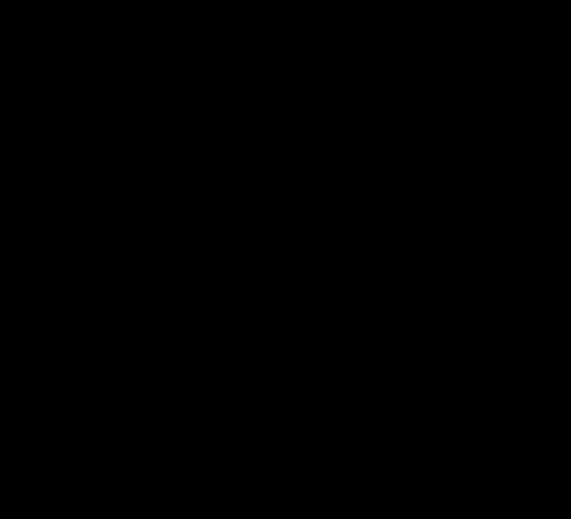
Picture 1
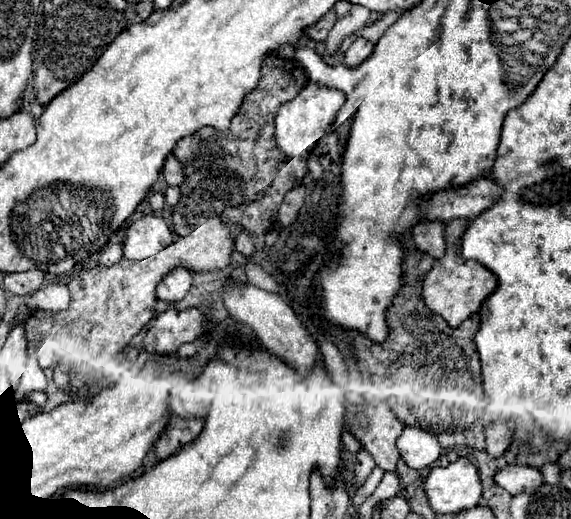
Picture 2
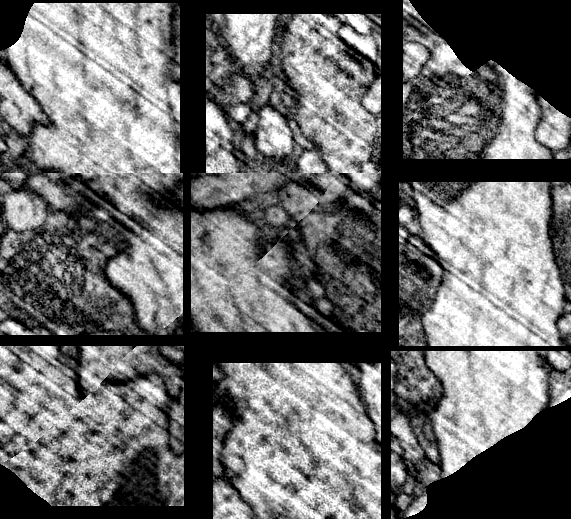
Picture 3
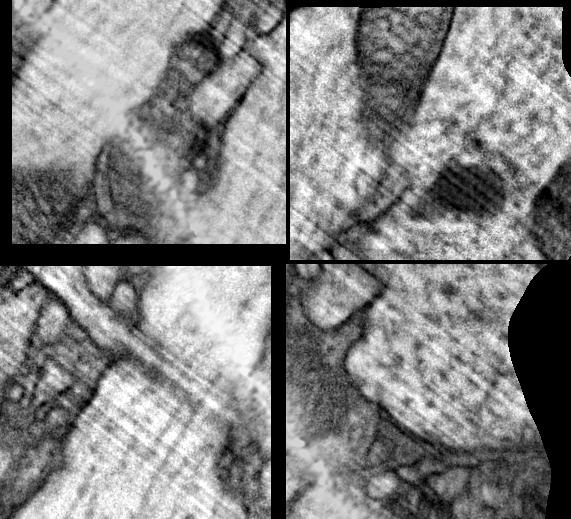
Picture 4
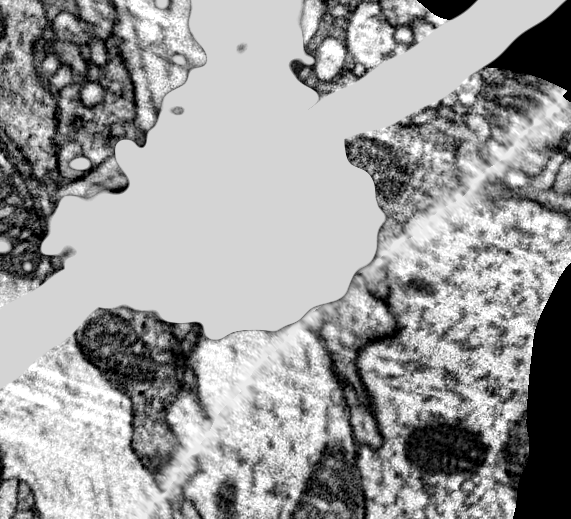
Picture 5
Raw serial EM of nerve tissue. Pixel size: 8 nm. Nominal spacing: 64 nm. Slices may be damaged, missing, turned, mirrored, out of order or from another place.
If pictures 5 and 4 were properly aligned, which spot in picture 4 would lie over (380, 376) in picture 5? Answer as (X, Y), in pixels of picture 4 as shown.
(397, 236)

